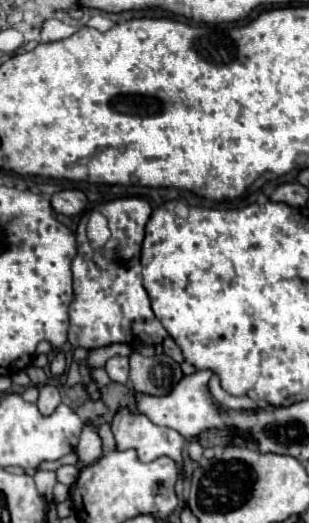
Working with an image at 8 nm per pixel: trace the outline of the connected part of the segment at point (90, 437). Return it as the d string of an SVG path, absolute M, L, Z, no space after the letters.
M90 421L84 423L82 435L80 435L80 443L76 447L76 453L80 457L78 469L82 469L84 465L90 465L92 461L96 461L102 455L102 439L98 435L98 427Z

